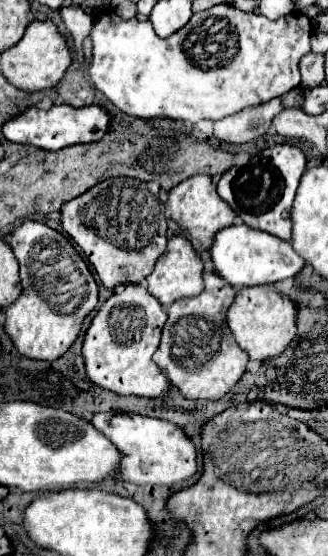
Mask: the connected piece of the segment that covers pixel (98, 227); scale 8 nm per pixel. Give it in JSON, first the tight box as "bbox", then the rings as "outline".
{"bbox":[61,179,167,289],"outline":[[[107,179],[91,187],[81,197],[61,207],[61,225],[65,233],[83,249],[95,267],[101,283],[109,289],[127,283],[141,283],[151,275],[157,259],[167,247],[167,217],[159,201],[159,183],[139,179]]]}

